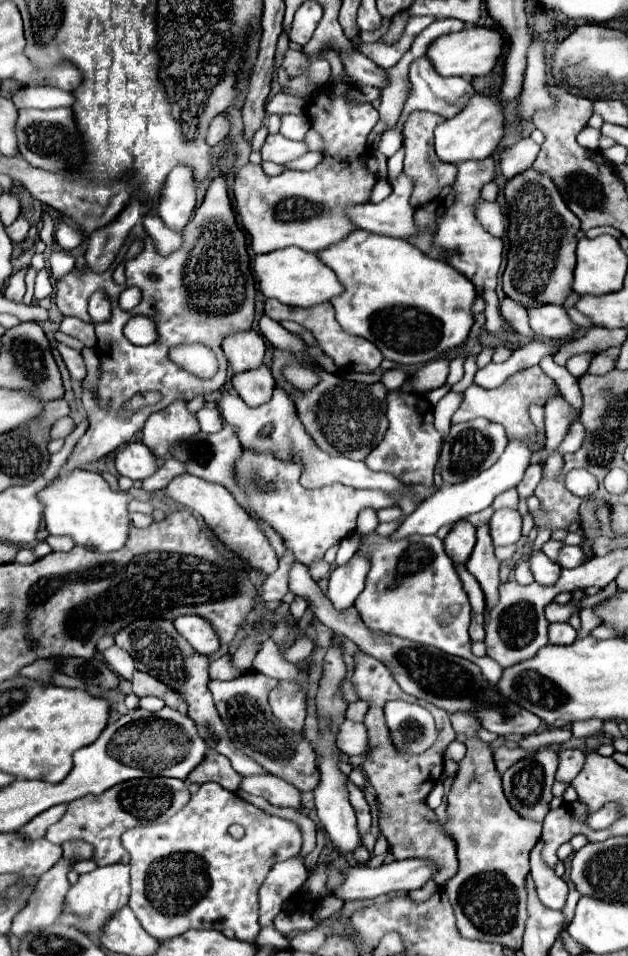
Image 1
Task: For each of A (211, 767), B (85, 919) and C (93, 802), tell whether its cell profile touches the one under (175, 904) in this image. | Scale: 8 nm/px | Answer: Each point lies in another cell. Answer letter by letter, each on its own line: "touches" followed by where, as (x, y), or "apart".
A: touches (219, 785)
B: touches (130, 883)
C: touches (146, 824)

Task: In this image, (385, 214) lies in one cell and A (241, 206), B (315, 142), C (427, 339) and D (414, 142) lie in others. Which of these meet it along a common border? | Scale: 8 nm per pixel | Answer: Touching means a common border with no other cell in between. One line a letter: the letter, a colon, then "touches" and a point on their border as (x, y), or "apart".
A: touches (346, 215)
B: apart
C: touches (381, 234)
D: touches (410, 190)

